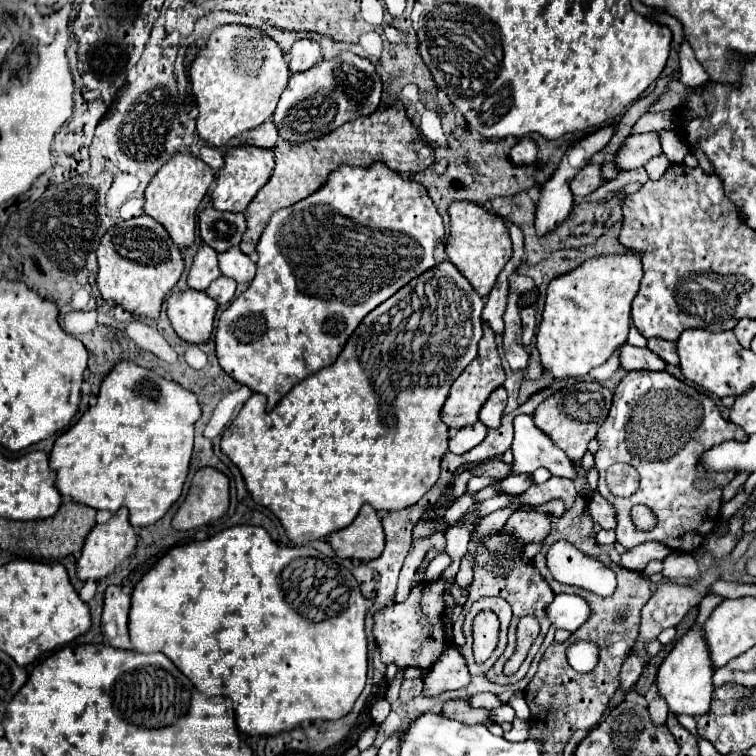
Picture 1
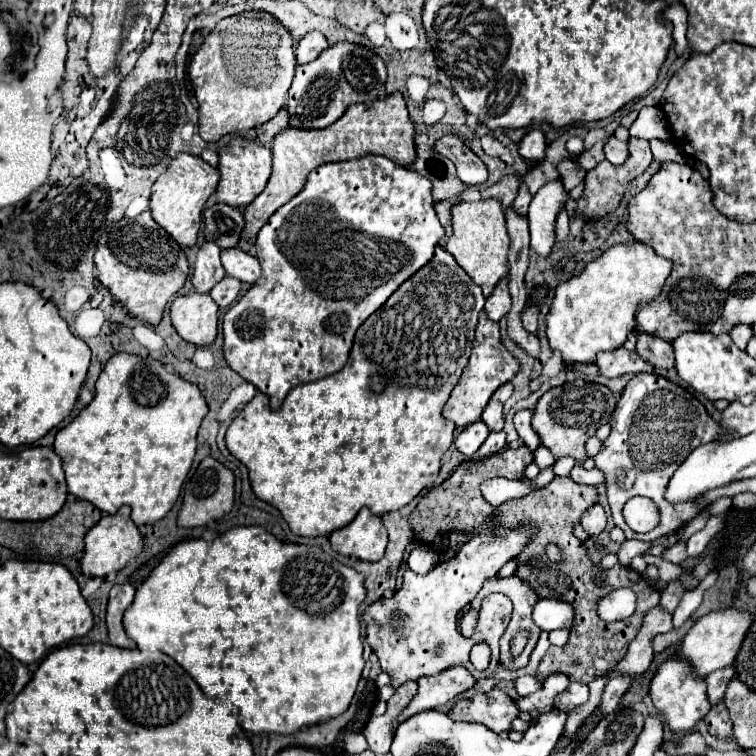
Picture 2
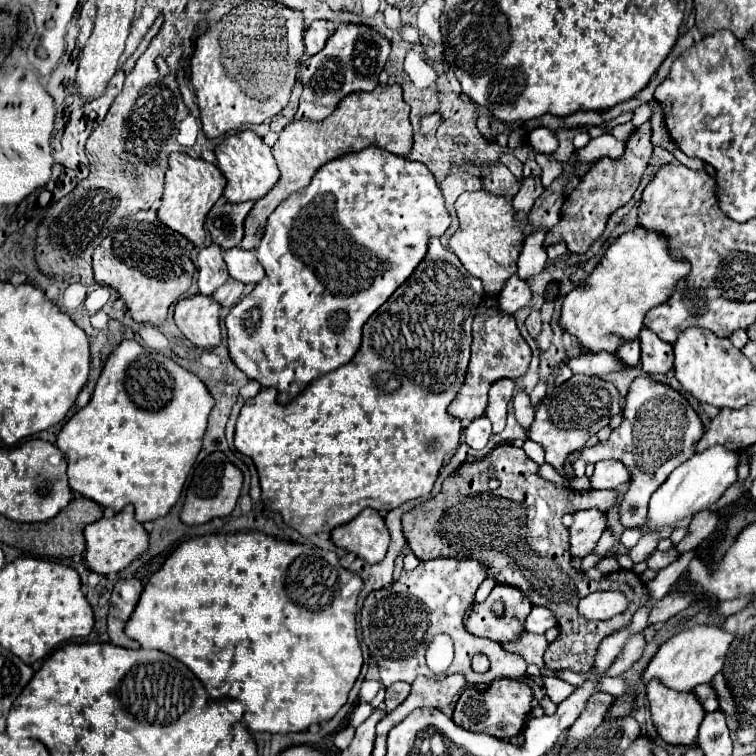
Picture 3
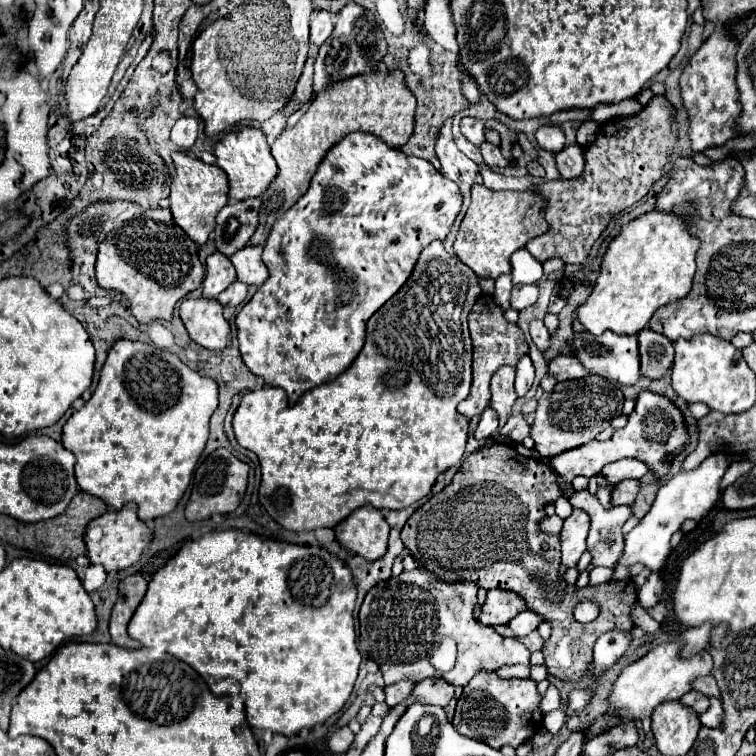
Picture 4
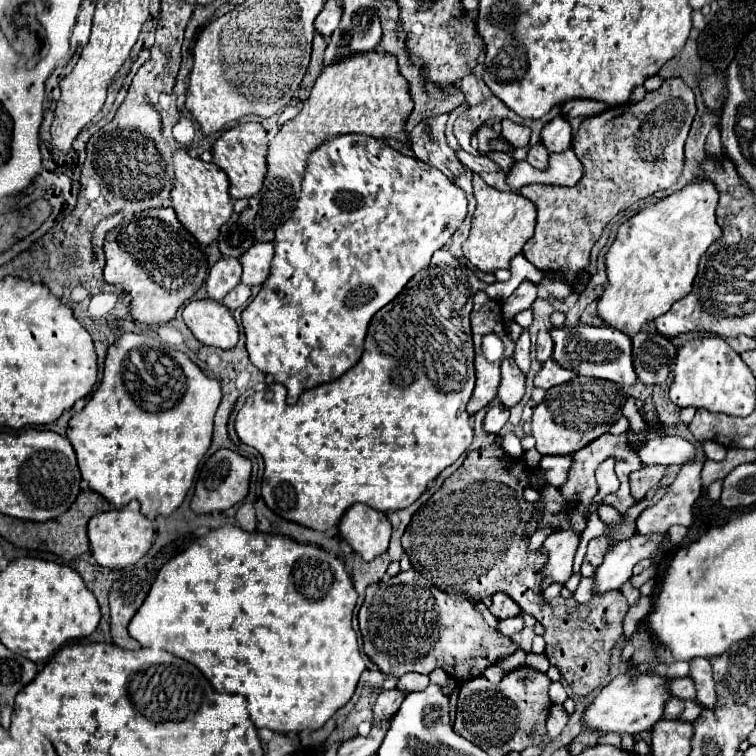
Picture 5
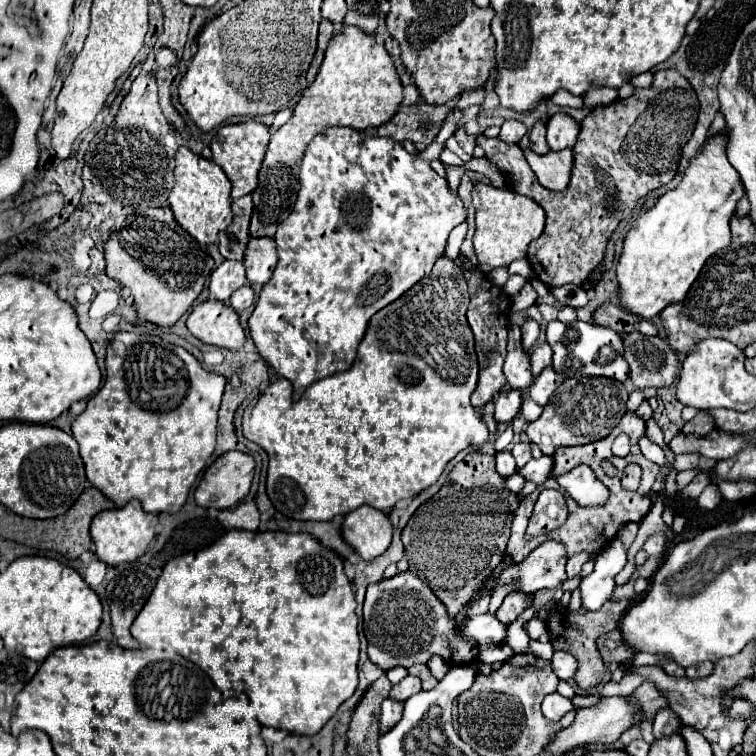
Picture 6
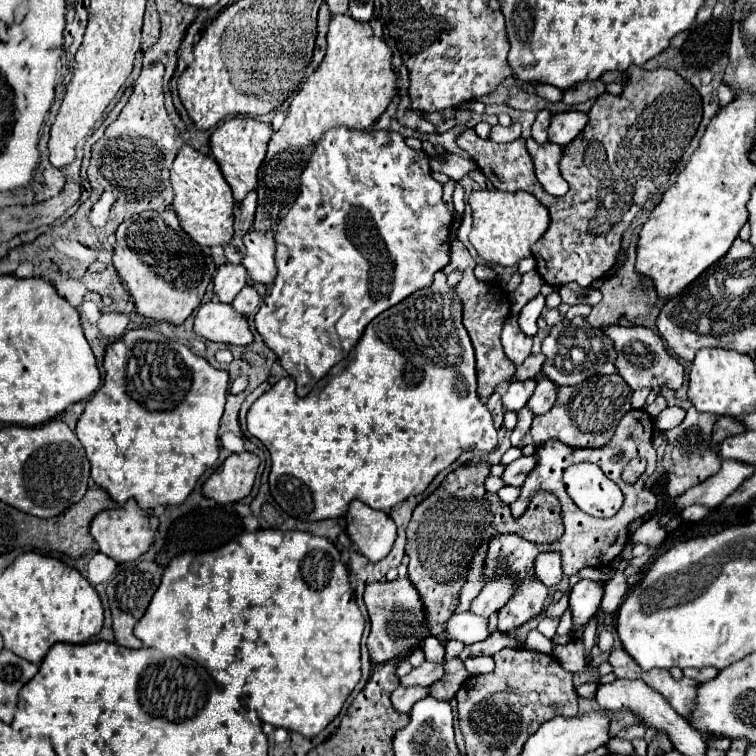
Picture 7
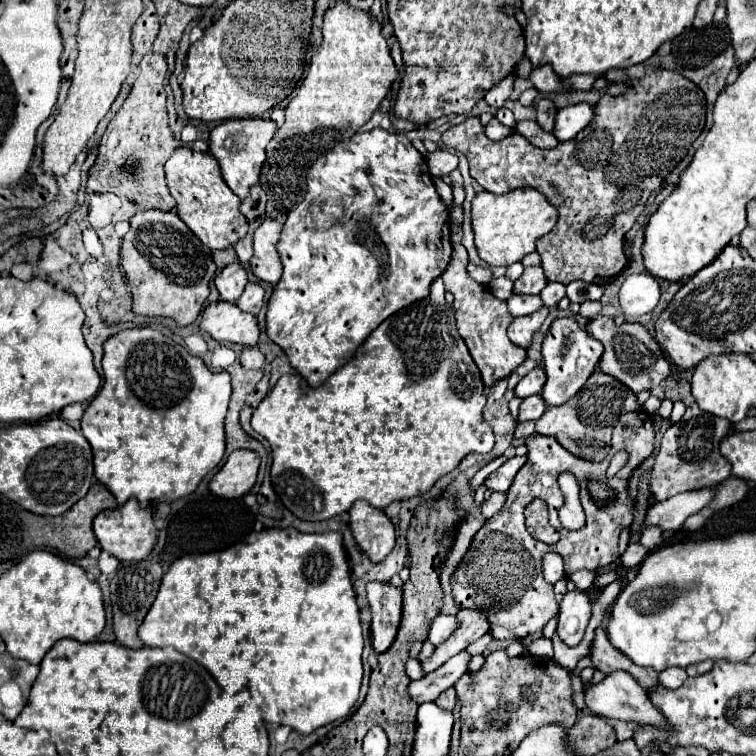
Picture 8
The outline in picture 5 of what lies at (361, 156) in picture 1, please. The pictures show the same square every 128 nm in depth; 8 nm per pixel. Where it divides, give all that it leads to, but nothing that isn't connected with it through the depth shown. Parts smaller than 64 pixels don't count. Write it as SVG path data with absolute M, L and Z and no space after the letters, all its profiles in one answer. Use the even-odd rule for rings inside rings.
M356 54L340 66L328 66L318 76L300 114L286 122L268 146L268 174L260 190L260 210L256 214L256 240L272 242L276 226L284 224L296 208L308 156L322 142L340 134L366 134L374 138L404 140L404 126L414 108L408 82L398 72L396 58L390 54Z

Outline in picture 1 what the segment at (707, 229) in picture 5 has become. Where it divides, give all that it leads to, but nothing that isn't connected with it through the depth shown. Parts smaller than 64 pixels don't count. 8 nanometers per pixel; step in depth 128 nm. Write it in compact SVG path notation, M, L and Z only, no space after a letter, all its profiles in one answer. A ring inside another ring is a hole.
M628 252L624 256L590 258L548 284L536 346L542 368L554 380L588 374L592 368L604 364L610 354L626 342L630 304L638 294L640 280L640 256Z

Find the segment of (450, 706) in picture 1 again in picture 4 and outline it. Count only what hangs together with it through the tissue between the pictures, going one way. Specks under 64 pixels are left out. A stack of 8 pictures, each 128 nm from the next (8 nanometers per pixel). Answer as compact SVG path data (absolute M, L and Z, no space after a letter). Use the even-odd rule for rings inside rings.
M478 672L470 682L468 686L464 686L464 692L462 696L458 698L458 704L456 704L456 714L454 714L454 720L452 724L456 726L456 730L468 738L476 738L480 742L488 742L488 746L496 746L496 748L502 748L504 744L510 744L510 746L520 746L522 742L526 742L536 730L540 730L542 726L542 712L538 710L540 706L540 694L536 690L536 682L532 678L528 680L520 680L520 678L498 678L496 672Z

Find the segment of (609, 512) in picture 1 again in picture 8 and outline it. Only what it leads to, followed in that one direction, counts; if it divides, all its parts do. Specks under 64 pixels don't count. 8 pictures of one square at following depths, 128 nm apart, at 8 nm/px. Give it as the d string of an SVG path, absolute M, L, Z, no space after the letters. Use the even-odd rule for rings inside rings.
M548 552L542 562L542 572L544 572L546 582L550 582L550 584L556 584L560 578L564 578L566 574L564 574L562 556L558 556L556 552ZM464 608L458 612L460 618L460 626L456 630L456 634L452 634L446 642L442 642L436 652L422 662L422 674L430 674L434 670L438 670L448 658L456 656L458 652L466 650L466 646L470 646L472 642L476 642L482 634L486 634L488 630L488 618L482 610L476 608Z

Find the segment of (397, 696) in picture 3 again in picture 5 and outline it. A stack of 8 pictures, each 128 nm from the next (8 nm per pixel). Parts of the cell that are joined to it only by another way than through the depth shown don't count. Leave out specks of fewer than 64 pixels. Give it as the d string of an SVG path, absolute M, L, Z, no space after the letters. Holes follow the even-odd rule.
M404 674L404 678L398 678L398 684L396 684L396 690L404 690L404 692L418 692L418 690L424 690L428 686L428 676L422 676L422 674Z

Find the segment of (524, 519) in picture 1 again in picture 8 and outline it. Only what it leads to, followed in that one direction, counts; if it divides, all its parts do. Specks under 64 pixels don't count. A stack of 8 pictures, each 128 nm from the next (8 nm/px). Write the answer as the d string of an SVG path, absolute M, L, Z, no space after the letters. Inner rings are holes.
M370 582L366 588L372 610L372 648L376 654L382 654L392 646L400 628L402 588L380 582Z

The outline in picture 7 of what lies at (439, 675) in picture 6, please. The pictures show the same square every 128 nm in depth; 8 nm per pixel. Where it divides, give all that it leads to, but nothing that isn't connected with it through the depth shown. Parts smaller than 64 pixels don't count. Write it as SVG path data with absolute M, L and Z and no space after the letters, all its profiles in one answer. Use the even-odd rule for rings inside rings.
M430 636L430 638L426 638L426 644L424 644L424 654L426 654L426 660L428 662L434 662L434 664L442 664L444 662L444 646L434 638L434 636Z

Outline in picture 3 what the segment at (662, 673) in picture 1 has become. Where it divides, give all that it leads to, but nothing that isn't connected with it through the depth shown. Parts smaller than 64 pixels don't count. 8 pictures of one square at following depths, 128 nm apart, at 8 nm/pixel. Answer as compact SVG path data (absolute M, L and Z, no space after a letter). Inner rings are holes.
M604 678L600 684L598 684L598 692L610 692L612 696L620 696L622 694L622 686L624 686L624 680L622 678ZM658 680L646 684L646 698L650 696L652 722L666 744L690 744L704 720L704 708L694 692L668 690Z

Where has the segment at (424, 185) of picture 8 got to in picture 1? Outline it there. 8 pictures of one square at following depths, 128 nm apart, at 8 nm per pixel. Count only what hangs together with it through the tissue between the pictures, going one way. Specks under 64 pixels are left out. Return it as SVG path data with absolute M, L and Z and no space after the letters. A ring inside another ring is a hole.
M372 164L368 168L350 168L350 166L340 166L334 174L330 174L328 182L318 190L314 192L312 196L296 202L294 206L288 206L288 208L282 208L278 210L260 242L258 242L258 254L260 254L260 260L258 260L258 272L254 276L254 280L250 282L250 288L246 292L242 292L240 296L236 296L232 300L232 304L220 314L220 320L218 320L218 328L216 328L216 356L218 356L218 362L222 366L222 370L234 378L236 382L248 386L252 392L260 392L268 398L266 402L266 410L270 412L278 400L300 380L304 380L308 374L316 372L316 370L322 370L324 366L330 366L336 358L338 358L338 352L344 348L344 342L350 338L350 334L356 330L356 326L360 324L360 318L364 318L364 314L368 314L368 310L374 310L380 302L388 300L392 294L396 294L402 286L406 286L410 280L414 280L416 276L424 274L426 270L434 268L436 262L434 262L434 248L436 244L440 244L444 240L444 224L442 224L442 218L440 214L436 212L432 200L428 198L426 190L422 184L418 182L412 182L412 180L406 180L402 178L400 174L388 170L384 164Z

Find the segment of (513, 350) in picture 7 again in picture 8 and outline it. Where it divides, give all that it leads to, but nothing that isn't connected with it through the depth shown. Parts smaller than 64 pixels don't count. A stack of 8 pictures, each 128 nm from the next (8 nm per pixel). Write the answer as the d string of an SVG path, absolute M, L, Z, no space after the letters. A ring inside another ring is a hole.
M542 306L538 310L538 314L514 318L512 324L508 326L508 338L512 340L512 344L528 350L530 344L532 344L532 334L542 326L542 322L544 322L546 316L548 316L548 308Z

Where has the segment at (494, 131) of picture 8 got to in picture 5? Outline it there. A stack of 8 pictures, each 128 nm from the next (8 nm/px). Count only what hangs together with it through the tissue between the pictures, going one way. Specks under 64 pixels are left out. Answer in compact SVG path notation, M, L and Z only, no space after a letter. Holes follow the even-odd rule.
M502 120L502 136L514 146L514 148L522 148L528 146L530 142L530 128L514 124L510 120Z

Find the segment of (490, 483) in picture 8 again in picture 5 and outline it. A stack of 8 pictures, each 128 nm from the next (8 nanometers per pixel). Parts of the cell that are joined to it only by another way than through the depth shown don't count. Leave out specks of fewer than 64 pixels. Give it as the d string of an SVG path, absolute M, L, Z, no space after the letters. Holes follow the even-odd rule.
M572 454L566 456L542 456L540 470L552 486L562 486L572 468Z

